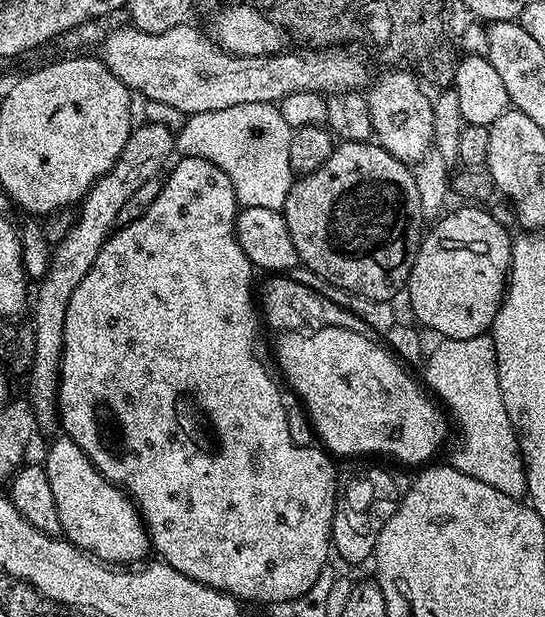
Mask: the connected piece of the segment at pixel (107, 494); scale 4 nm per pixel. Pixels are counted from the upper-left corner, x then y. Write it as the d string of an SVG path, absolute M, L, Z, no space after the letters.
M59 438L53 441L42 466L50 477L63 538L109 565L139 564L150 551L150 540L136 504L89 461L87 453L73 439Z

